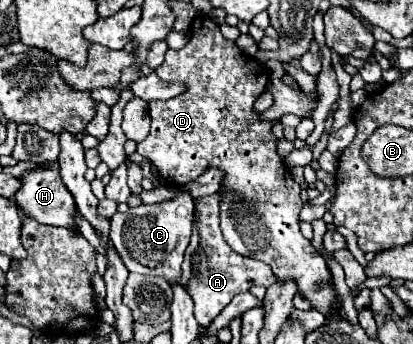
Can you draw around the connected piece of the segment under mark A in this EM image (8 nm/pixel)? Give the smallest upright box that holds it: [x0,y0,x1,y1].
[187,193,275,327]

